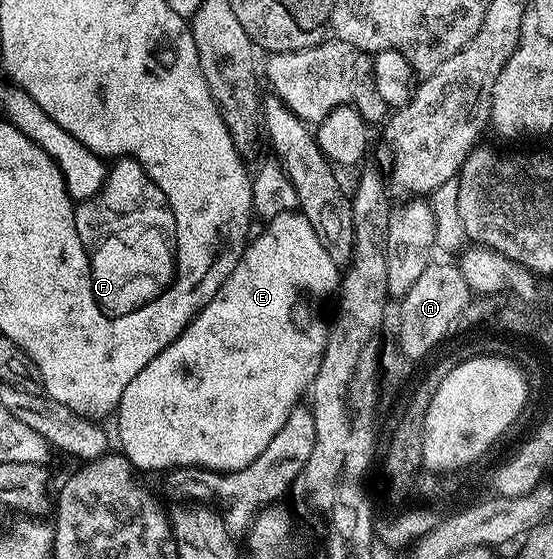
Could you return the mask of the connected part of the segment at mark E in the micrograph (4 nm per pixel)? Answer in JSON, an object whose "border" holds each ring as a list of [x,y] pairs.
{"border":[[[300,211],[284,213],[268,218],[265,230],[261,234],[254,236],[246,244],[243,255],[239,263],[235,263],[235,271],[227,275],[223,287],[215,291],[215,295],[207,304],[197,312],[193,322],[182,331],[177,338],[169,344],[166,349],[159,351],[131,383],[127,383],[127,391],[123,391],[123,399],[119,399],[115,410],[117,417],[117,437],[121,440],[120,452],[125,454],[127,460],[133,464],[134,470],[141,469],[180,469],[182,467],[196,467],[199,469],[212,469],[219,473],[236,473],[237,470],[247,467],[263,451],[267,451],[267,443],[279,435],[283,423],[287,423],[287,415],[298,408],[301,396],[310,392],[315,375],[319,371],[319,363],[323,363],[323,351],[329,338],[329,325],[327,317],[321,314],[321,308],[325,305],[325,300],[332,298],[339,288],[339,269],[334,265],[331,255],[323,251],[323,243],[319,243],[319,235],[315,235],[315,227],[307,223],[307,219]]]}

